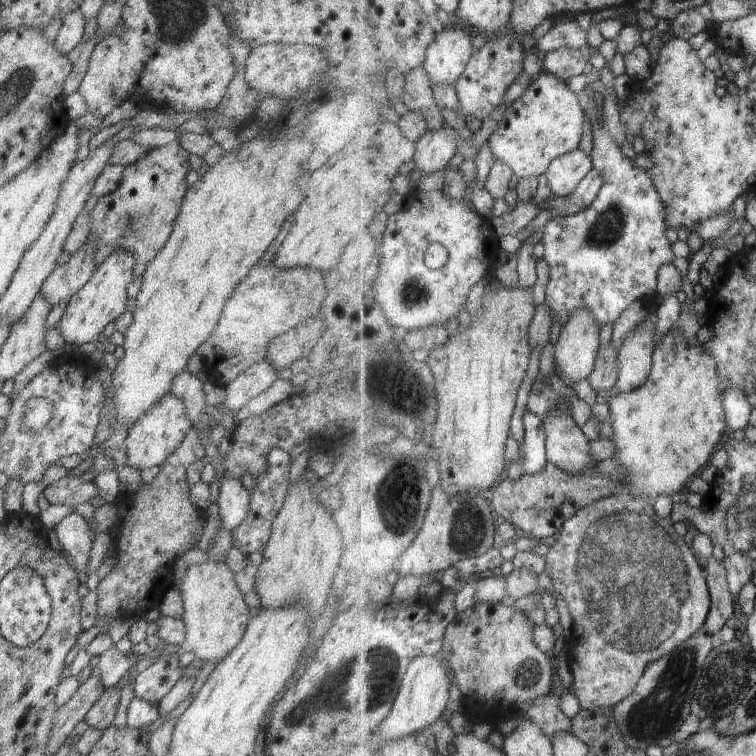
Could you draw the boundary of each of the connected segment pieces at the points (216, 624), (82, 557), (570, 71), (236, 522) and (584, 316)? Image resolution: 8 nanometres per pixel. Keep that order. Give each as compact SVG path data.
M206 560L189 566L184 578L179 581L184 609L182 619L186 626L186 640L180 645L181 652L192 652L203 663L220 662L240 644L251 616L234 576L224 562Z
M73 512L53 528L60 545L67 553L68 560L66 562L76 572L86 573L86 564L90 558L94 529L88 526L89 524L85 522L82 515Z
M562 48L556 52L550 52L545 59L545 71L556 74L558 78L570 82L572 78L584 74L587 64L586 58L582 55L582 50L574 48Z
M228 474L220 476L220 480L219 496L216 502L224 528L232 533L248 516L250 494L241 480L236 480Z
M578 310L562 328L555 345L555 362L562 380L572 387L590 378L601 353L598 318L592 310Z

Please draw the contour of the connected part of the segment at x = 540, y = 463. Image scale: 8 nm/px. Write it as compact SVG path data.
M524 411L523 416L525 424L525 441L524 441L524 468L526 474L540 474L548 466L548 434L546 434L546 424L540 416L532 412Z

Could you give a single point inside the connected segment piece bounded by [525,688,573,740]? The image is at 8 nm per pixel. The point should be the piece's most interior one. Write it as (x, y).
(546, 712)

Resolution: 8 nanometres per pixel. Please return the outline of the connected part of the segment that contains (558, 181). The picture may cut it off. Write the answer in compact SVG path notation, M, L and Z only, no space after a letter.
M578 149L562 157L550 165L547 172L547 180L551 190L558 197L569 197L585 178L593 172L595 162L584 150Z

